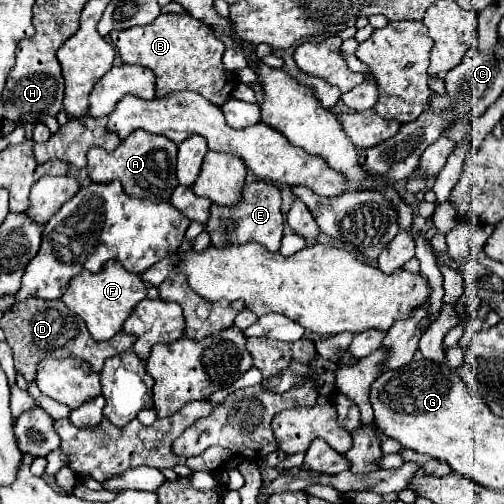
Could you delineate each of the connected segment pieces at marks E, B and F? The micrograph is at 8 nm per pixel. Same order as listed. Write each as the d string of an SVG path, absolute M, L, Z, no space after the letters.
M255 180L243 188L243 196L235 206L211 204L211 214L205 224L205 230L211 236L213 246L221 248L223 244L245 244L257 242L263 244L269 252L279 252L283 238L283 214L281 214L281 192L271 182Z
M159 14L147 26L111 32L109 38L125 64L139 64L155 74L155 96L159 98L177 90L195 90L211 104L223 106L235 88L235 76L221 64L223 42L211 38L189 14Z
M107 262L107 266L99 274L91 274L83 270L75 278L71 278L69 288L65 290L61 300L69 306L69 310L73 310L85 320L95 340L107 340L113 338L117 332L121 332L123 322L145 296L147 296L145 282L137 274L123 270L119 262Z

